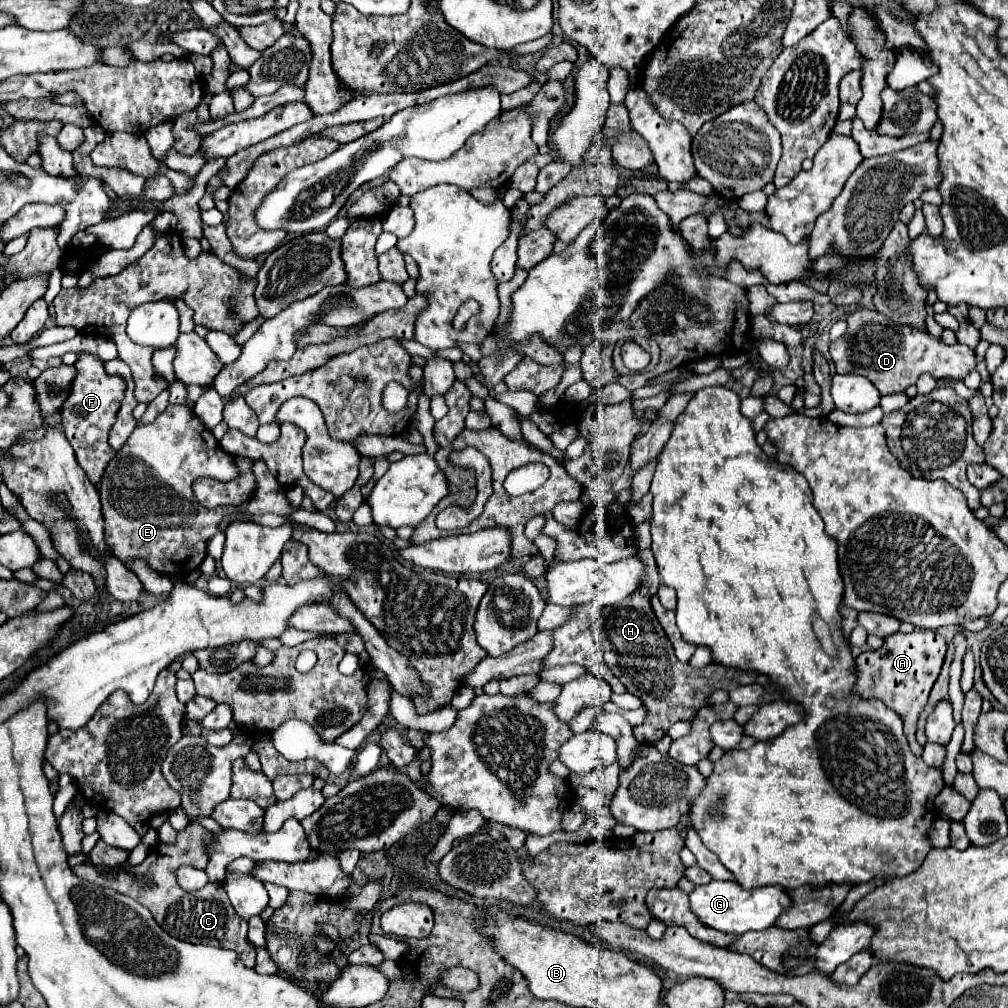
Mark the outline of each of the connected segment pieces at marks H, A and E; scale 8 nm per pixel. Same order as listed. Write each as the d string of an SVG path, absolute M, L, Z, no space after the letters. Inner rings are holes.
M630 596L616 606L616 612L614 606L600 608L596 614L592 614L590 630L592 634L598 634L608 668L626 686L626 692L638 696L642 700L642 706L648 710L646 720L634 728L634 738L638 742L656 742L668 732L674 722L692 720L712 694L712 680L704 684L702 680L698 680L698 670L690 668L688 664L680 664L680 660L676 658L674 648L664 634L664 628L654 616L650 596Z
M914 630L910 634L896 632L884 640L880 650L866 650L860 656L856 656L856 668L858 668L856 694L864 698L880 698L888 708L900 714L900 718L904 720L904 734L916 756L922 756L922 746L914 738L918 728L918 718L942 670L946 648L948 648L946 640L936 632Z
M196 384L186 386L188 396L184 404L170 404L166 412L162 412L152 424L136 426L128 442L122 446L122 450L116 452L116 458L108 464L102 476L100 498L102 498L102 516L104 516L104 538L110 552L118 556L124 564L128 564L130 560L144 560L152 570L164 576L188 576L190 572L198 570L198 566L206 558L206 544L218 532L220 522L228 514L234 514L240 509L242 520L250 520L246 518L246 514L262 516L272 512L280 516L292 516L292 512L296 512L296 508L290 506L286 492L282 492L282 486L278 484L276 476L266 468L262 460L254 460L254 472L256 472L256 484L258 484L256 500L235 508L200 506L200 502L192 492L192 484L198 478L214 478L224 482L236 476L236 464L232 464L232 456L218 446L218 440L212 436L210 430L206 430L206 426L194 414L194 404L204 394L204 388L210 388L210 386L196 386Z

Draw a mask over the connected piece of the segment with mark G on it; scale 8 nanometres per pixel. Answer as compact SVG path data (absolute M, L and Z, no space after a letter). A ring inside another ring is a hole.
M712 880L710 884L694 886L688 898L690 898L690 910L704 926L732 936L740 936L750 930L766 930L776 922L776 916L780 916L780 912L788 908L788 896L784 896L784 890L780 886L744 890L736 882Z

